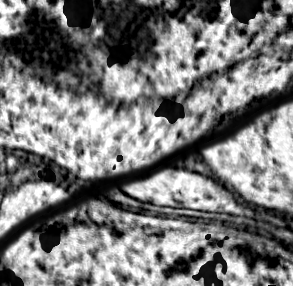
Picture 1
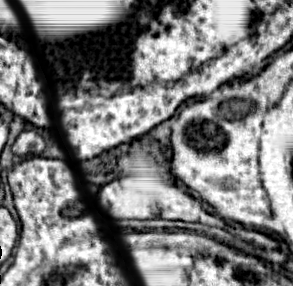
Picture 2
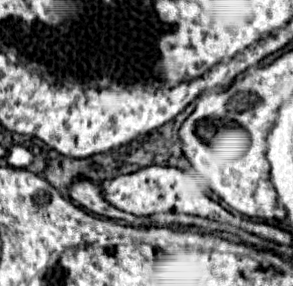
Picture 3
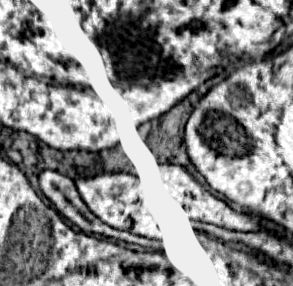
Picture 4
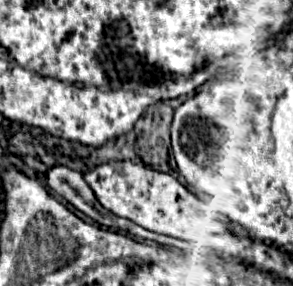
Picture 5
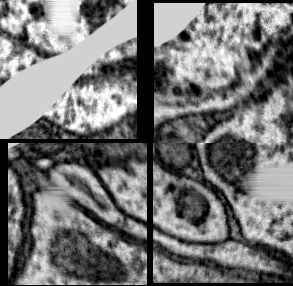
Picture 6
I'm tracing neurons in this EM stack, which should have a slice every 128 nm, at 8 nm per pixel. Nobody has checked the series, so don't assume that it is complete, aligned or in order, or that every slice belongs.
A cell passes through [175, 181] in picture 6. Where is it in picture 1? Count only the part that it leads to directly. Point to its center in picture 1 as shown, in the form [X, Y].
[150, 184]

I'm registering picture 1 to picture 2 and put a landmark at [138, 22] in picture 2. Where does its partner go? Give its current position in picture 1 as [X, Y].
[162, 22]

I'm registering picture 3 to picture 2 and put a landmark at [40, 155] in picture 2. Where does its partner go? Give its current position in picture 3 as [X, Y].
[17, 164]

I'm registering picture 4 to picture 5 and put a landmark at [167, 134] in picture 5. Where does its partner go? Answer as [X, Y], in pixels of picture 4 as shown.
[182, 124]

